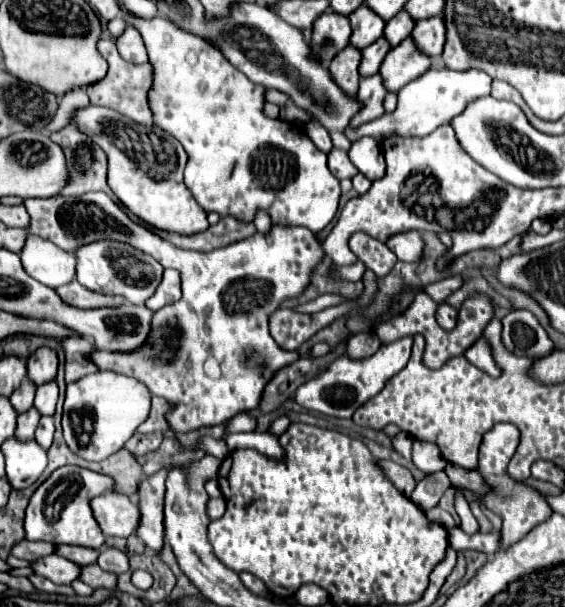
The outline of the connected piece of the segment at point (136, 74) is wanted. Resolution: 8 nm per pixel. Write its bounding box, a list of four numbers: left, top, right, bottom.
[87,19,153,126]

